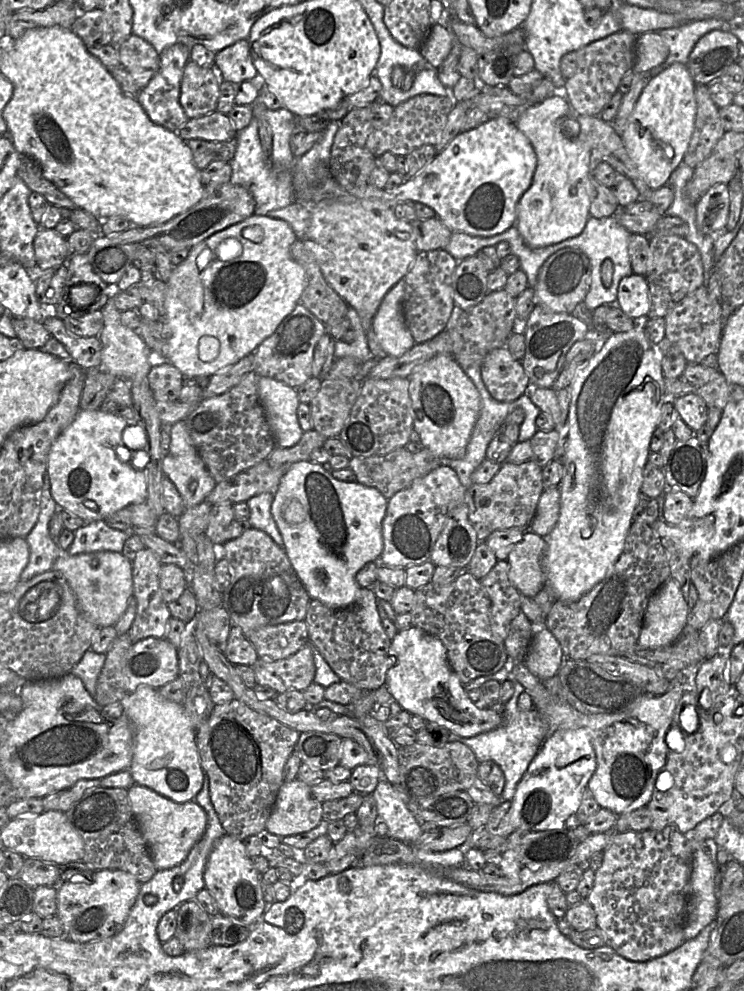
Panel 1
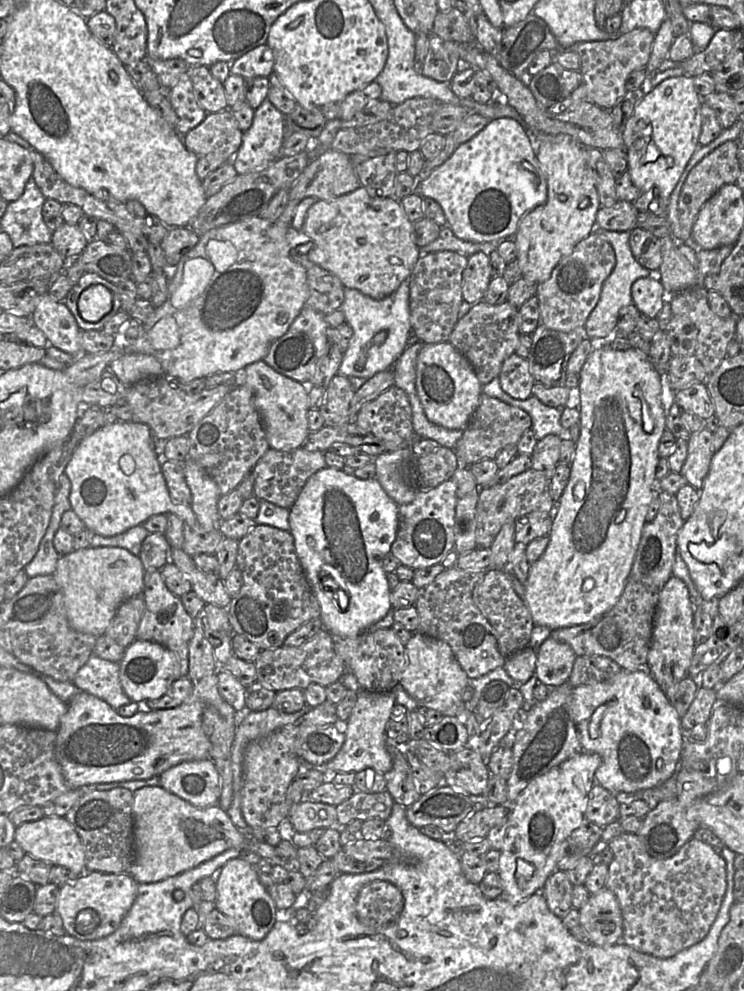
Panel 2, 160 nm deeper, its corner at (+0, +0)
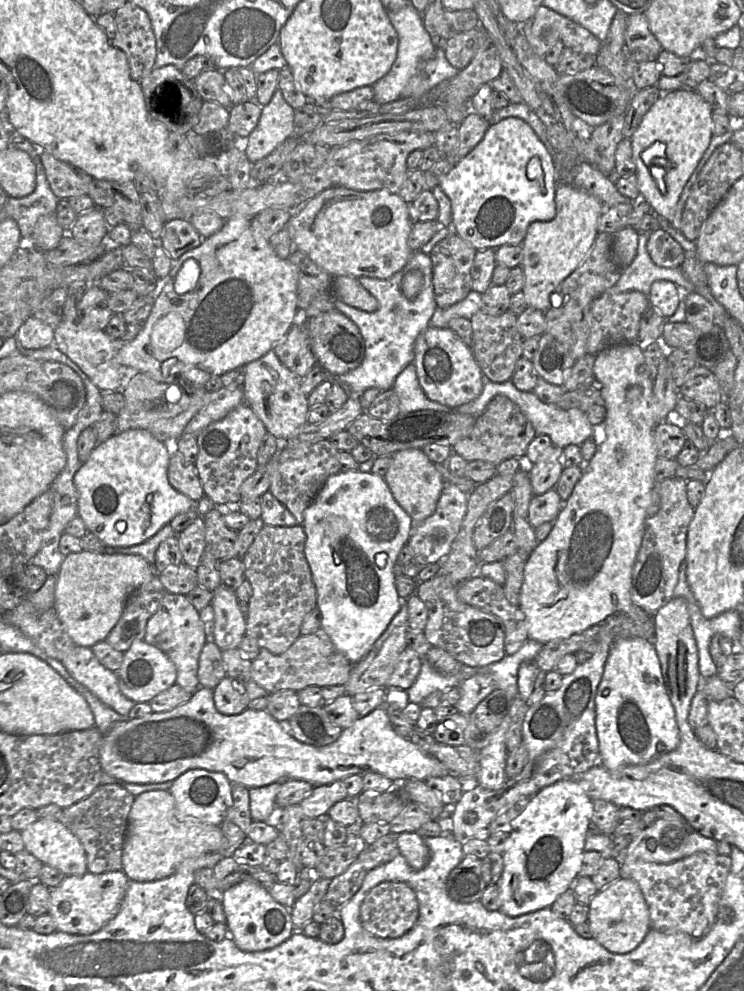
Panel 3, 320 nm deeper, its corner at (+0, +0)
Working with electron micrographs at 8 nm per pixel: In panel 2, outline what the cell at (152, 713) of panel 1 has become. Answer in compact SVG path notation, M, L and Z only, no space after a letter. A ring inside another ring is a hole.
M209 760L181 762L159 775L160 786L198 808L218 805L221 781Z

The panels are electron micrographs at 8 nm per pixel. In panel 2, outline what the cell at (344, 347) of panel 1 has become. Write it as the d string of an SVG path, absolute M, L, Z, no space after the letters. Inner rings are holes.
M407 278L395 292L380 300L373 299L357 289L345 287L344 301L340 310L344 313L345 322L352 327L353 336L347 350L343 354L338 370L340 375L361 377L368 380L378 372L391 369L400 358L409 345L409 339L412 335L409 282L410 280ZM380 331L386 331L387 337L383 344L376 345L374 336Z

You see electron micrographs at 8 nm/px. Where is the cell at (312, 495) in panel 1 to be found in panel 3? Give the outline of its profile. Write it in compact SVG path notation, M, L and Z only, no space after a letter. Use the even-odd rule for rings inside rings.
M348 471L330 476L305 510L301 525L307 536L305 555L316 587L317 606L322 613L322 629L353 664L370 652L406 601L398 595L395 565L415 524L394 499L385 479L372 472Z

